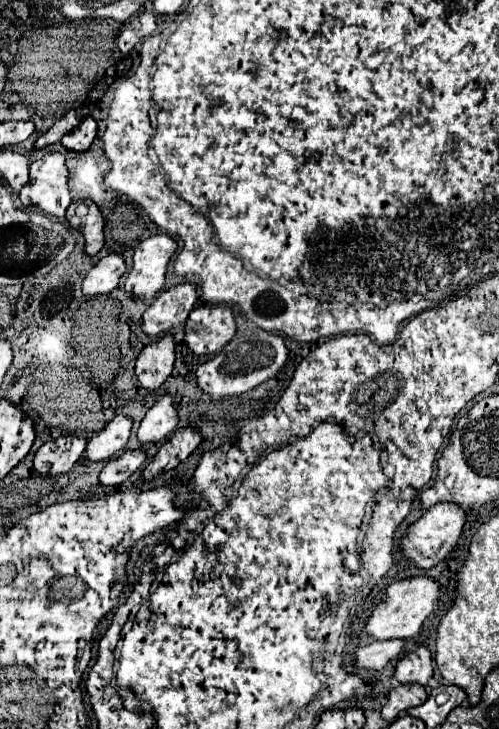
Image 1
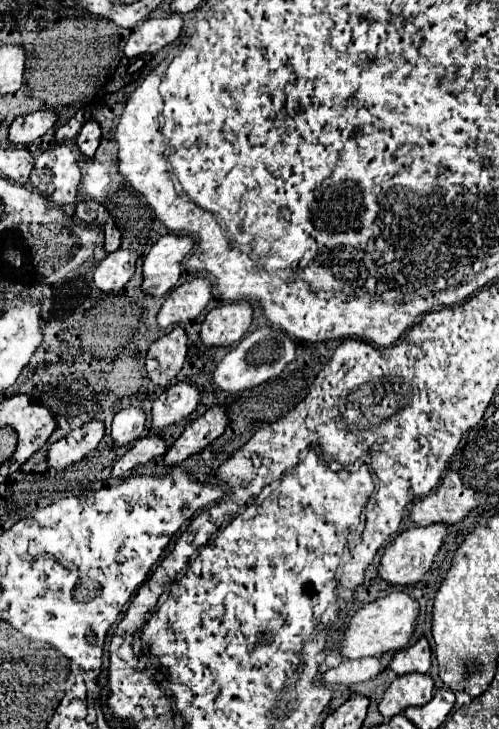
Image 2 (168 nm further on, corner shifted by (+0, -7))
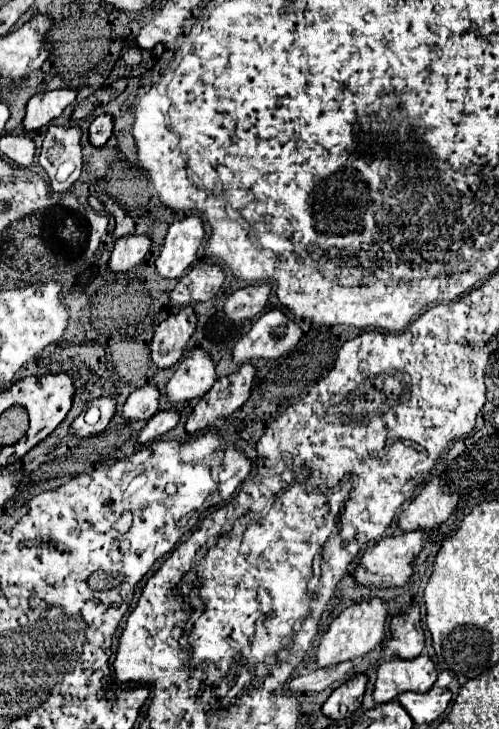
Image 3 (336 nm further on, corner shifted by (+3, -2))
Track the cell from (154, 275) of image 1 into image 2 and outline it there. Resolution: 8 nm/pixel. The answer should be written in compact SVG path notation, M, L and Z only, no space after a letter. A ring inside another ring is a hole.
M161 236L143 260L141 292L145 296L165 296L177 284L181 276L181 262L191 248L193 240L189 236Z

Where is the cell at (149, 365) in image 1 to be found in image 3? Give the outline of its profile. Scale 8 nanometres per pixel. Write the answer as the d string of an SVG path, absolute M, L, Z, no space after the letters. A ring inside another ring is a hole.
M192 305L182 307L180 311L166 317L154 333L152 339L152 361L160 369L168 369L182 357L186 343L190 341L196 329L196 313Z

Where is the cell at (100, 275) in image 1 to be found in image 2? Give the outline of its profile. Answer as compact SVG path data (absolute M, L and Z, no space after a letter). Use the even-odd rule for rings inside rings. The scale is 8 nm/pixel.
M115 250L97 264L95 286L101 292L119 292L135 272L137 254L129 250Z

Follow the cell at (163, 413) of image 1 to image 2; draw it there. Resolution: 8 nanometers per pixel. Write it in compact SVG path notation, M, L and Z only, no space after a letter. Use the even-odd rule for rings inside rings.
M171 382L169 388L153 402L153 432L163 432L167 426L187 418L199 404L199 388L189 382Z

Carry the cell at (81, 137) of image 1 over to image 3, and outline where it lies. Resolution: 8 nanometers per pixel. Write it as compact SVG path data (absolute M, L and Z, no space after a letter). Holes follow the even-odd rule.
M100 115L92 121L90 125L90 143L94 147L102 147L110 135L112 135L112 129L114 129L114 121L110 115Z

